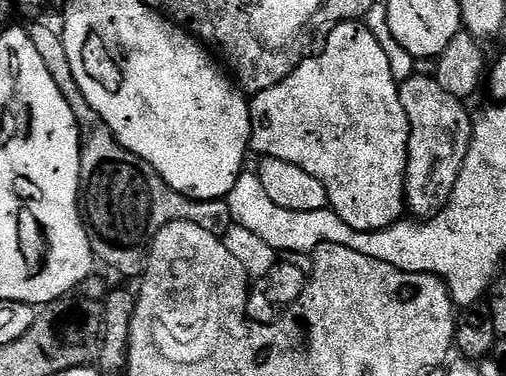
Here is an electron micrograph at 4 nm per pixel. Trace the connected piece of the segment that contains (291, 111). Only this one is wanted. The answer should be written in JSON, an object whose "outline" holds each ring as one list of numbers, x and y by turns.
{"outline":[[345,20,331,25,332,33,326,41,326,51,321,56,312,56,310,63,299,64,293,67,292,73,278,82,278,86,270,86,270,90,262,90,251,97,252,110,252,143,251,151,261,152,264,158,278,158,282,162,290,162,290,166,298,166,306,170,326,186,328,195,328,208,336,212,346,226,350,226,355,232,358,230,382,230,389,228,391,224,401,219,406,212,404,199,404,179,406,178,406,162,408,161,408,143,410,142,410,122,406,118,406,110,402,110,402,98,400,97,400,84,390,74,390,58,386,58,386,50,382,50,379,36,370,34,367,23,355,20]]}

